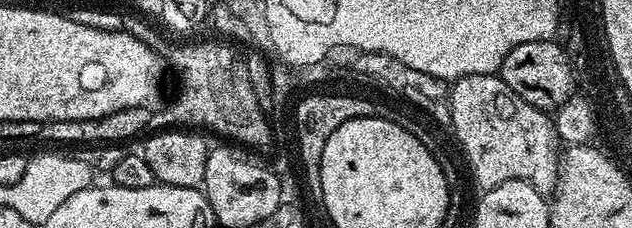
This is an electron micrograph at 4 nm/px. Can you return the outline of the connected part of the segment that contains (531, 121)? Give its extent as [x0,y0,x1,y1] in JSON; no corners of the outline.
[450,73,561,194]

